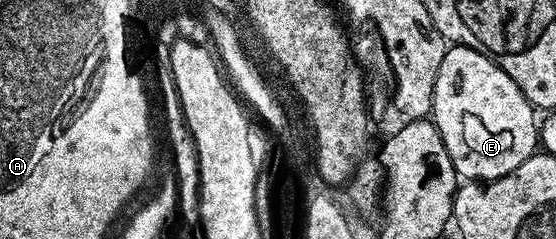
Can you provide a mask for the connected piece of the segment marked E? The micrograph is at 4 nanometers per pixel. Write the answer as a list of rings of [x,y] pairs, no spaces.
[[[447,47],[444,62],[440,62],[440,74],[436,74],[432,119],[444,138],[444,146],[448,146],[452,166],[463,181],[498,180],[504,174],[516,170],[520,162],[535,155],[540,144],[540,128],[536,120],[534,124],[534,115],[535,109],[524,98],[516,82],[512,82],[512,78],[508,78],[508,74],[504,74],[497,64],[471,48]]]

